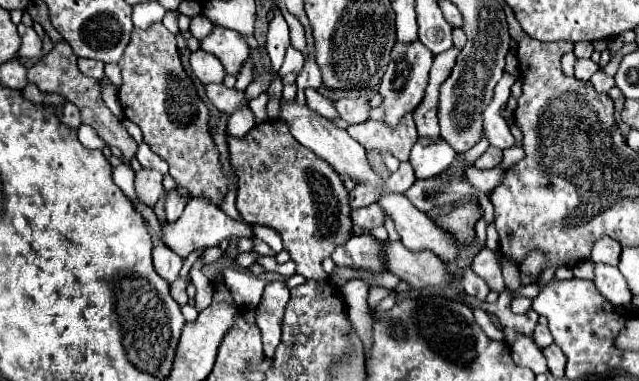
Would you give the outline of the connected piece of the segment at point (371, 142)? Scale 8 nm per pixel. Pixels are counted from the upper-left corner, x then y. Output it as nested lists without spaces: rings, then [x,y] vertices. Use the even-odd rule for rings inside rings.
[[[413,110],[407,112],[397,126],[389,126],[381,120],[369,120],[367,124],[357,124],[347,128],[349,136],[355,138],[367,152],[393,154],[399,162],[409,160],[409,150],[417,142]]]

